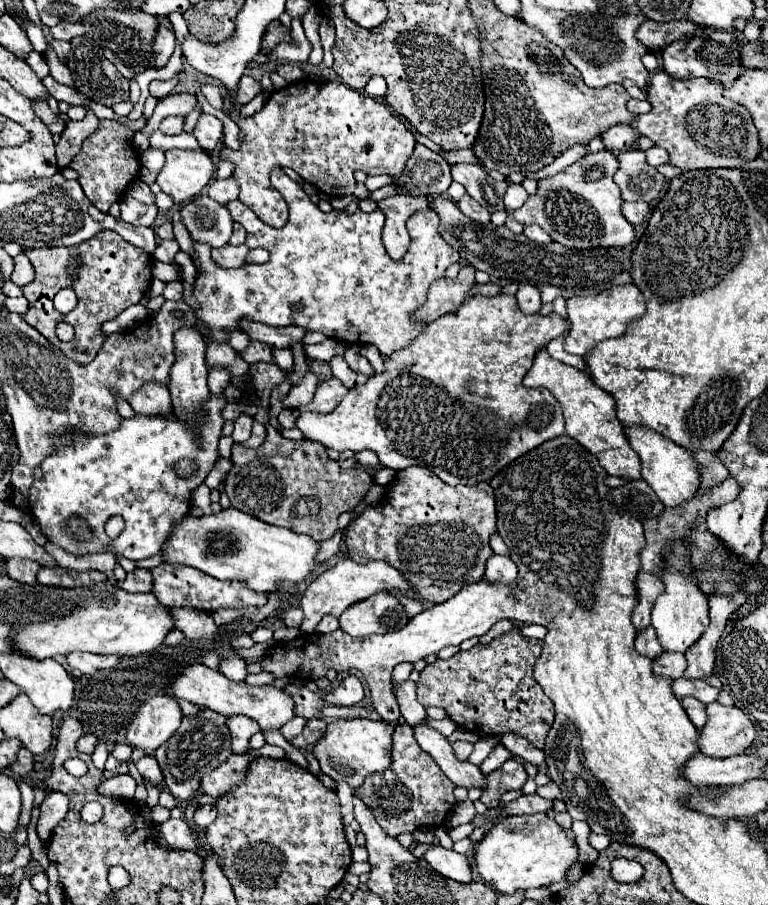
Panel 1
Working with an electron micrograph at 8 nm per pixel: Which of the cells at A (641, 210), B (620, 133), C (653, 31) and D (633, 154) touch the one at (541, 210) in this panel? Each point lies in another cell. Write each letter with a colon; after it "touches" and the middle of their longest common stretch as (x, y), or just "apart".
A: touches (625, 217)
B: touches (610, 150)
C: apart
D: touches (613, 178)

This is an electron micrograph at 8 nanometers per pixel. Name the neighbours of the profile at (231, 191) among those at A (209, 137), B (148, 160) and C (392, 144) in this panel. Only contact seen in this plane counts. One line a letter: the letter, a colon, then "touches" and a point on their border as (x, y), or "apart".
A: apart
B: apart
C: touches (238, 185)

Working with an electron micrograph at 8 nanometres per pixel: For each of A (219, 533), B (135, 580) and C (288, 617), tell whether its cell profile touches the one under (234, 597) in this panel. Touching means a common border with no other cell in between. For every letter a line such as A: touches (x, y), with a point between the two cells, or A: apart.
A: touches (216, 577)
B: touches (152, 580)
C: apart

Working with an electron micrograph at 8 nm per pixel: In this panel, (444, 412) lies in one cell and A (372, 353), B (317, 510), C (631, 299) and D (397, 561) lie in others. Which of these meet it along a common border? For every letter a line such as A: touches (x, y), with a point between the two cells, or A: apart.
A: touches (383, 368)
B: touches (316, 441)
C: touches (569, 326)
D: touches (442, 479)

